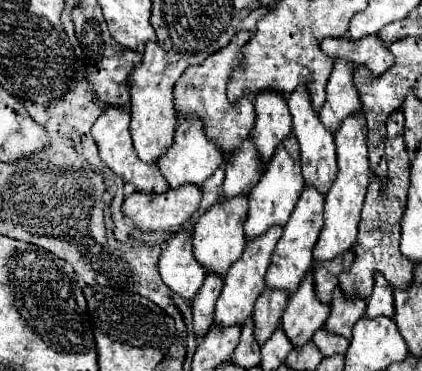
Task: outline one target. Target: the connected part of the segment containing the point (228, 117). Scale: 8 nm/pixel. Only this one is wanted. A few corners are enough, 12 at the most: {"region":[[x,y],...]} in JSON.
{"region":[[251,32],[189,66],[175,86],[175,108],[199,114],[225,156],[253,130],[253,100],[227,100]]}

